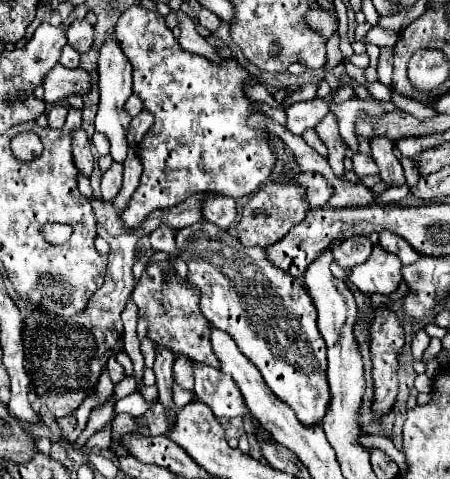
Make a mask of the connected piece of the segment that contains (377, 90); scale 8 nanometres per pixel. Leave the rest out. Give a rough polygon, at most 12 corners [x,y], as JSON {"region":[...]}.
{"region":[[381,82],[366,86],[375,98],[390,101],[391,91]]}

